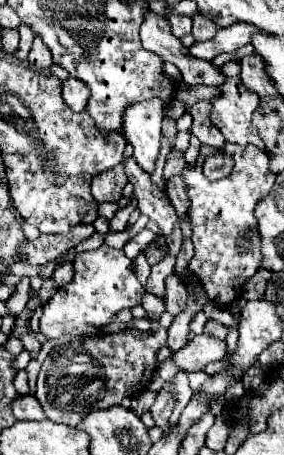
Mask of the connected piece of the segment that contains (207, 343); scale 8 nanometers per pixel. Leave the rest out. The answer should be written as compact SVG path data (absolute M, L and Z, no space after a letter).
M202 333L196 335L188 345L184 345L176 353L174 363L182 367L186 373L192 373L192 371L200 371L208 363L220 361L224 355L226 355L226 341Z

